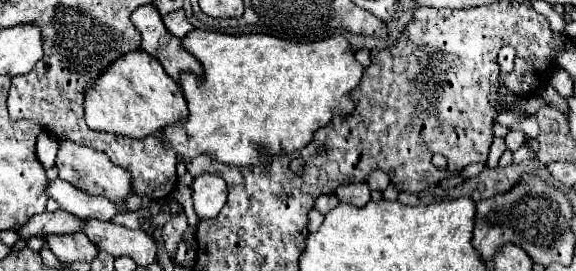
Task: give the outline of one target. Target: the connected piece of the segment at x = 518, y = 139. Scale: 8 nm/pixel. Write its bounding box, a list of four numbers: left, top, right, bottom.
[506,130,526,150]

